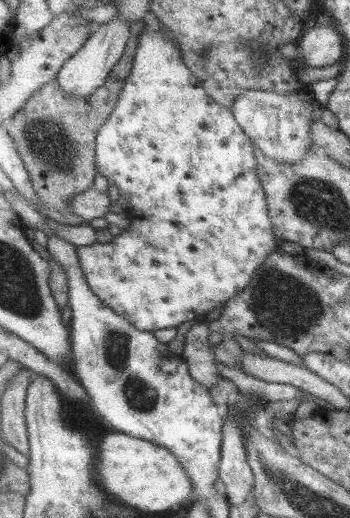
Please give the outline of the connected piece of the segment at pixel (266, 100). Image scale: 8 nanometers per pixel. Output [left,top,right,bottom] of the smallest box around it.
[231,90,321,162]

